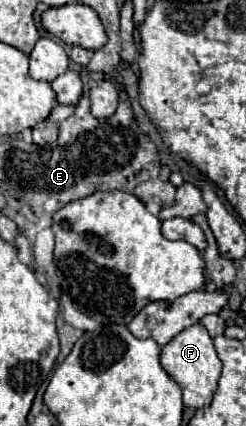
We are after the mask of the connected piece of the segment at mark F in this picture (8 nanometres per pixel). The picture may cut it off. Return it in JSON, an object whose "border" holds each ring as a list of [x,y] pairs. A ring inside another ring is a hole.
{"border":[[[194,324],[186,330],[182,330],[172,342],[168,342],[162,348],[160,362],[162,362],[162,368],[180,384],[180,388],[184,392],[186,408],[196,410],[196,408],[204,408],[210,402],[210,398],[216,390],[216,384],[218,384],[218,378],[222,374],[222,362],[216,354],[216,348],[214,348],[214,342],[212,342],[208,330],[202,324]]]}

